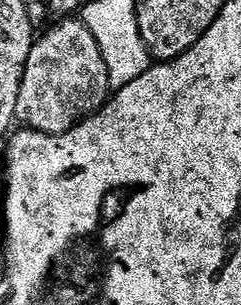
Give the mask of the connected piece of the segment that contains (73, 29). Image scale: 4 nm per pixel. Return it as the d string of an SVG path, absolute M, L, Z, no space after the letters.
M60 18L55 22L30 50L18 90L16 120L24 128L57 136L100 111L110 99L110 89L102 50L98 50L98 42L94 42L94 34L90 34L83 20Z

